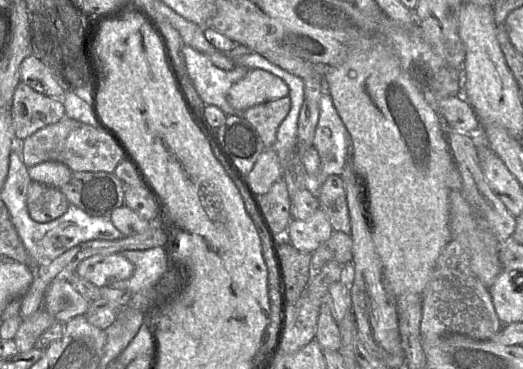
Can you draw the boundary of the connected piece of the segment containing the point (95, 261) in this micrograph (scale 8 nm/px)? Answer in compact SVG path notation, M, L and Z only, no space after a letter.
M121 253L94 255L82 260L75 272L97 287L129 278L134 265Z

